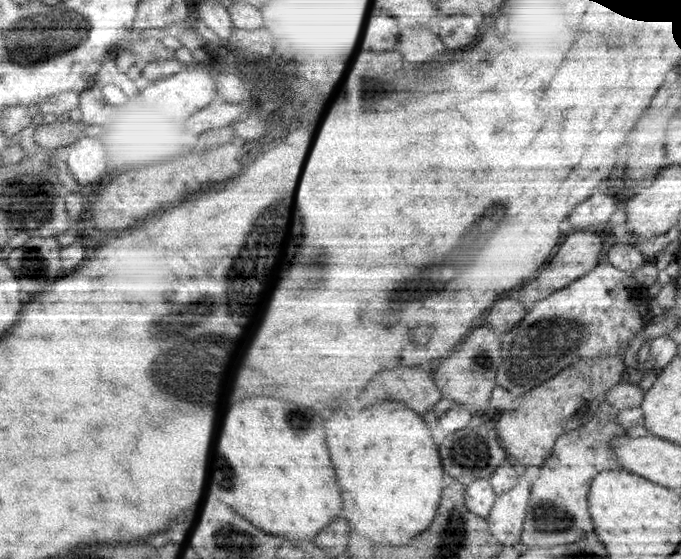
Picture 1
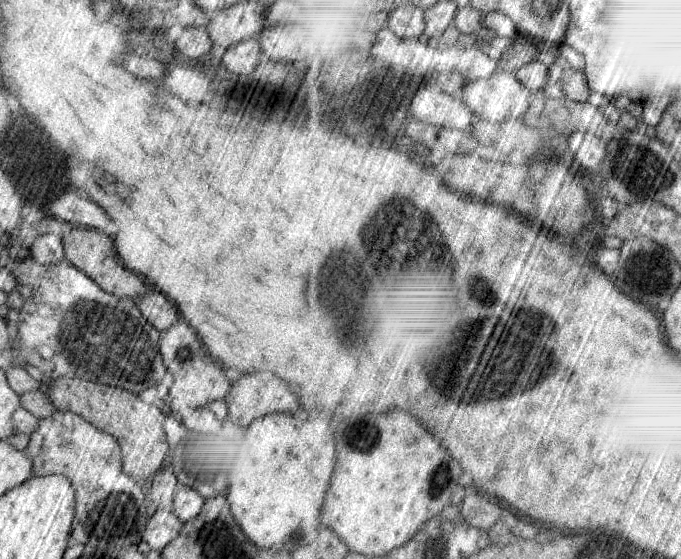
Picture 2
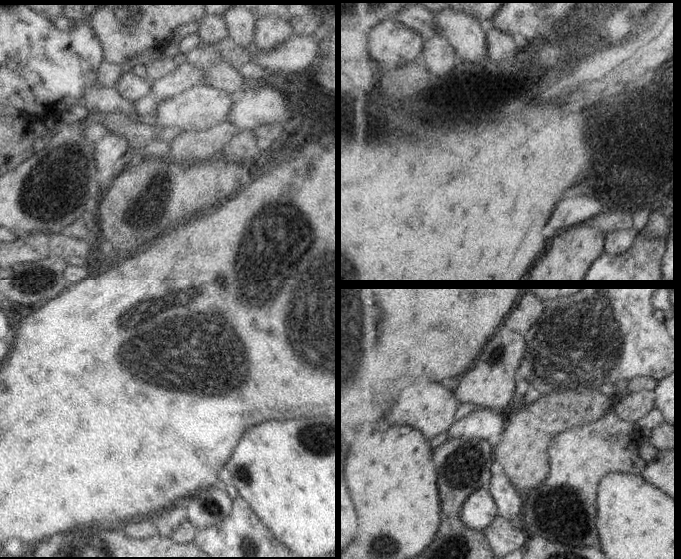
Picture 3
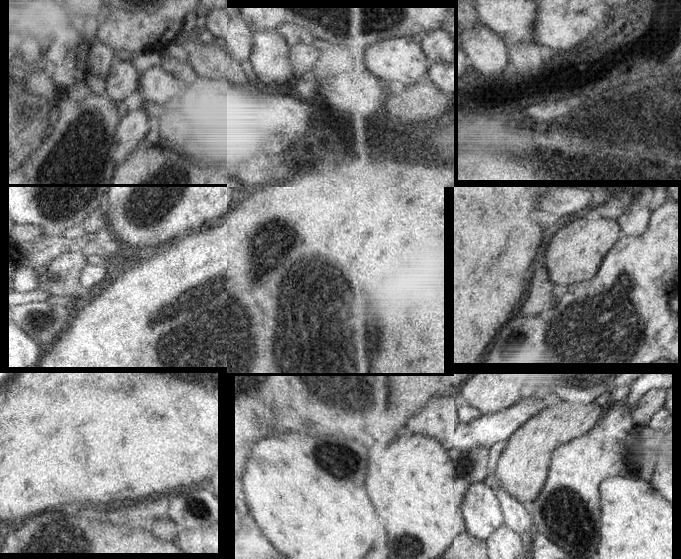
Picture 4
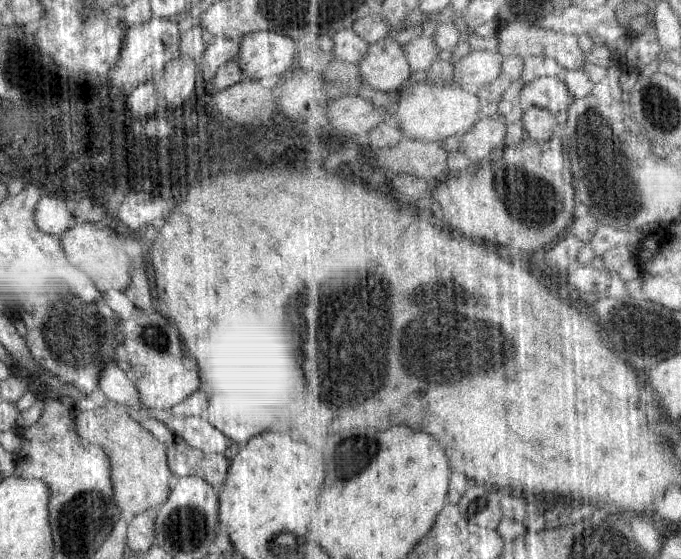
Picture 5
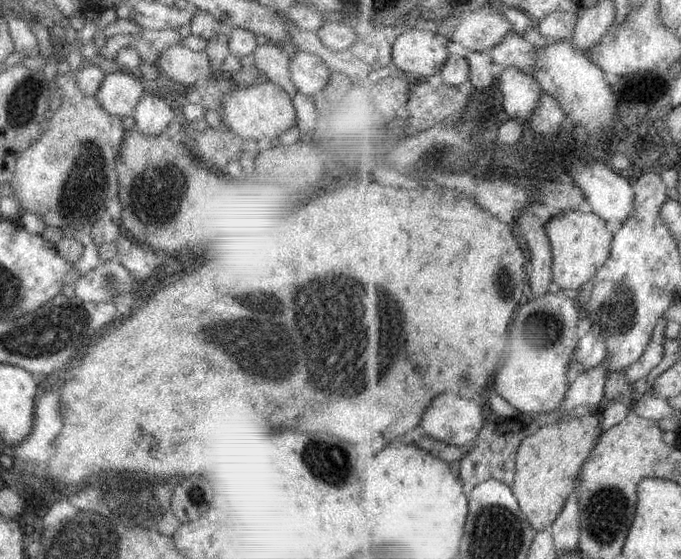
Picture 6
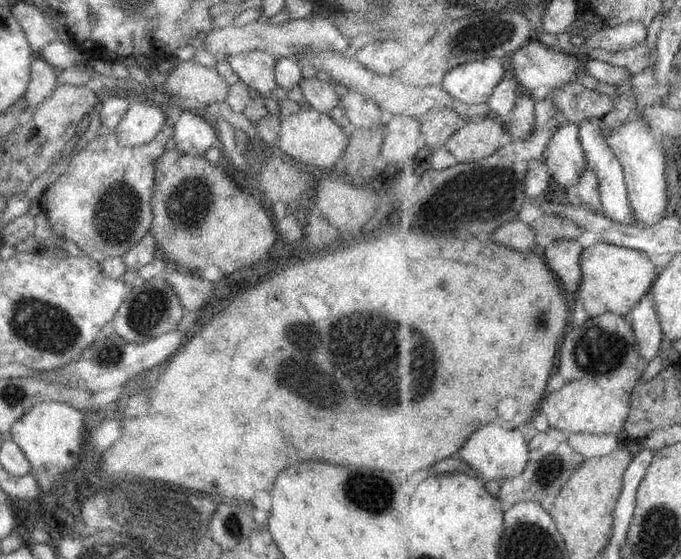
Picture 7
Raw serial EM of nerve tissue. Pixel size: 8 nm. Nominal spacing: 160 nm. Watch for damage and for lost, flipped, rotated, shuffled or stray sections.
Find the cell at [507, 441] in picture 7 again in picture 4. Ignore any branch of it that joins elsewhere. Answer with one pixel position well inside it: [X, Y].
[450, 420]

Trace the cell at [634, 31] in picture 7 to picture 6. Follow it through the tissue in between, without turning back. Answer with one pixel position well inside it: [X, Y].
[540, 5]

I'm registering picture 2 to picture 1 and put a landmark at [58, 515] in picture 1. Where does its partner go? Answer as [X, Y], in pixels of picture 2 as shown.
[631, 512]

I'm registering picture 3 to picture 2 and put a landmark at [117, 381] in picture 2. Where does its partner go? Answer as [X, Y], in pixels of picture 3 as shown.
[552, 382]

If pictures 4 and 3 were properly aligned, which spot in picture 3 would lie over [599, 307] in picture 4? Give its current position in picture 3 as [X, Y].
[583, 319]

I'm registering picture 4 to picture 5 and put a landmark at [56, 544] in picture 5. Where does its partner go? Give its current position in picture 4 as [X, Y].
[599, 543]

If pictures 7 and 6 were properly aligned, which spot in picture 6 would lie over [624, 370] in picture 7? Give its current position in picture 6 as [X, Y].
[586, 345]

